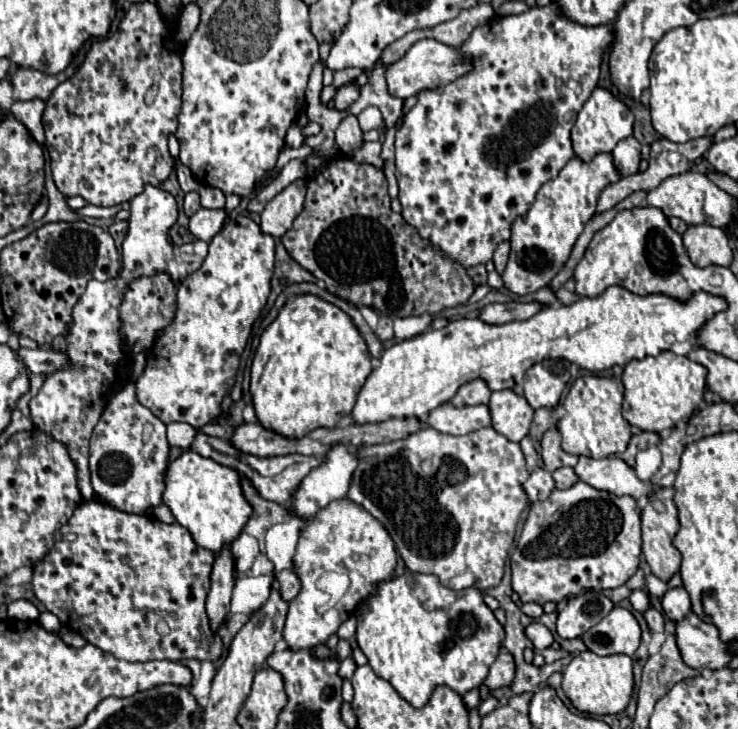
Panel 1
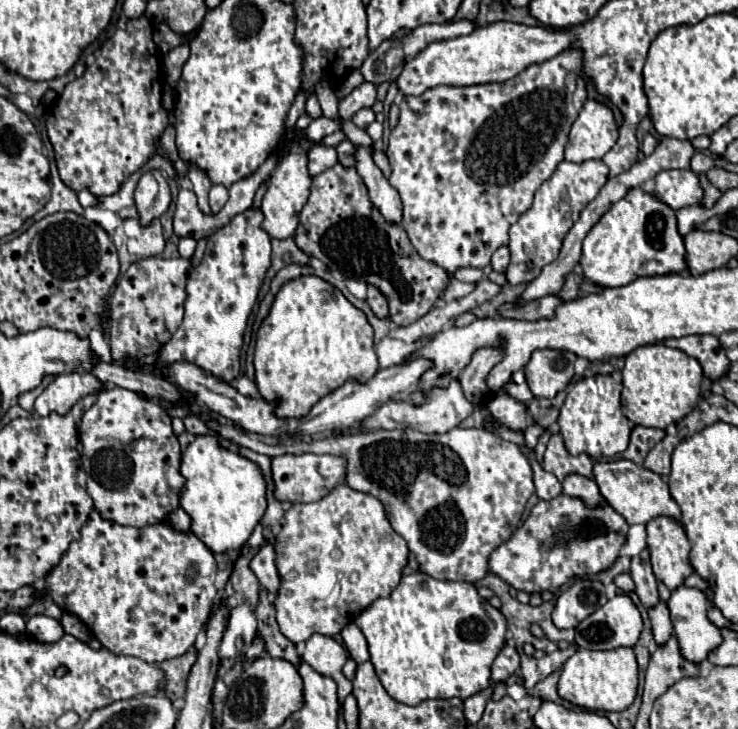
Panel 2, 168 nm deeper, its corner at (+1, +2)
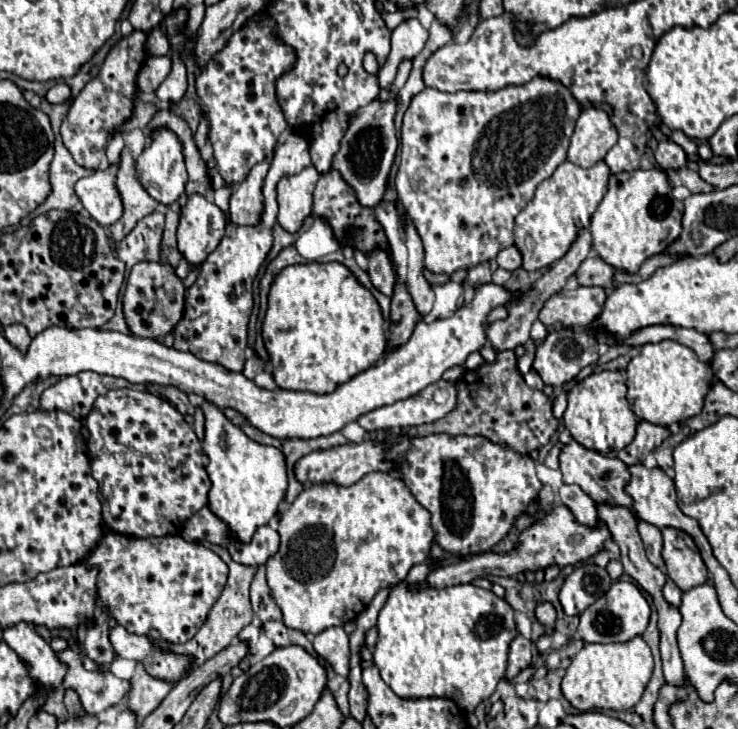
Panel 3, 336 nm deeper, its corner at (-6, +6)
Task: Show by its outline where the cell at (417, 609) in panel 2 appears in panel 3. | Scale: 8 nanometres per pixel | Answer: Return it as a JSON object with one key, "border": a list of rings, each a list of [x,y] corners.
{"border":[[[428,558],[426,562],[414,566],[414,568],[410,570],[410,574],[406,576],[406,580],[404,580],[402,584],[398,584],[398,586],[390,592],[390,598],[388,598],[388,602],[384,604],[384,608],[380,610],[378,624],[376,624],[376,626],[378,626],[378,644],[376,644],[376,650],[374,650],[374,664],[378,666],[380,676],[384,678],[384,682],[386,682],[400,698],[452,698],[462,710],[474,712],[474,708],[476,708],[484,698],[490,698],[490,696],[494,694],[496,684],[504,678],[506,664],[508,664],[508,646],[510,646],[510,642],[518,636],[516,622],[514,622],[514,610],[512,610],[512,606],[508,606],[506,600],[498,598],[492,590],[484,590],[484,588],[478,588],[478,586],[474,586],[474,584],[458,584],[458,586],[450,586],[450,588],[442,588],[442,590],[426,588],[426,590],[414,592],[414,590],[412,590],[412,584],[426,580],[428,572],[432,570],[432,566],[434,566],[436,562],[438,562],[438,560]]]}

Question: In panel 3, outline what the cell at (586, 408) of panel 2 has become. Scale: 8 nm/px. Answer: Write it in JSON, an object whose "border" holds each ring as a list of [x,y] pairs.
{"border":[[[602,370],[594,372],[592,376],[584,378],[582,382],[578,382],[570,394],[568,394],[568,408],[564,412],[564,426],[570,430],[572,438],[588,448],[588,450],[596,450],[600,454],[608,454],[612,450],[622,450],[626,448],[634,434],[636,434],[636,416],[630,410],[630,404],[626,400],[627,387],[624,384],[624,372],[616,370]]]}

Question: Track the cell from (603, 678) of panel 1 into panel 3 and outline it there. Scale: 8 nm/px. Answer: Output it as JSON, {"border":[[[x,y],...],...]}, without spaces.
{"border":[[[636,636],[628,642],[584,644],[572,658],[572,664],[562,678],[564,698],[580,712],[588,710],[626,710],[640,702],[642,692],[652,676],[652,652],[648,644]]]}

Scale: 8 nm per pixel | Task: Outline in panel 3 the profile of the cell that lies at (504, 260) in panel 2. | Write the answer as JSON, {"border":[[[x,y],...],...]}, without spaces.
{"border":[[[508,246],[508,248],[504,248],[504,250],[498,252],[496,262],[498,262],[500,268],[512,272],[512,270],[516,270],[516,268],[522,266],[522,254],[520,254],[520,250],[516,246]]]}

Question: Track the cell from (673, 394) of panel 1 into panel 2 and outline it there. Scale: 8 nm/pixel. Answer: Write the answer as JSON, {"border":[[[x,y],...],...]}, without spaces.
{"border":[[[665,344],[639,346],[627,358],[623,366],[623,414],[639,426],[661,428],[685,418],[699,400],[699,386],[703,380],[701,364],[681,350]]]}

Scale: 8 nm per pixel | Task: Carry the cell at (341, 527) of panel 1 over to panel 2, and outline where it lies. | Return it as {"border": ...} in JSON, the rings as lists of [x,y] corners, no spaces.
{"border":[[[337,486],[333,488],[325,498],[317,500],[317,502],[309,502],[309,504],[293,504],[291,510],[285,514],[285,522],[283,522],[283,528],[277,536],[277,542],[275,542],[275,552],[277,552],[277,570],[279,570],[279,576],[281,576],[281,588],[279,588],[279,594],[275,598],[275,610],[277,610],[277,624],[283,632],[283,636],[287,636],[293,644],[301,644],[301,642],[307,642],[307,638],[311,634],[323,634],[323,636],[335,636],[343,630],[343,626],[347,622],[351,622],[357,614],[361,614],[373,600],[377,598],[383,598],[383,596],[389,596],[391,590],[399,584],[401,580],[401,570],[405,568],[407,564],[407,556],[409,556],[409,550],[407,550],[407,542],[391,528],[387,516],[385,516],[385,510],[383,510],[383,504],[373,498],[371,494],[363,494],[363,492],[355,492],[351,490],[349,486]]]}

